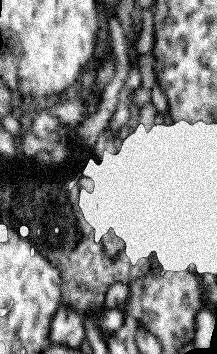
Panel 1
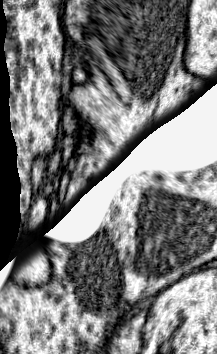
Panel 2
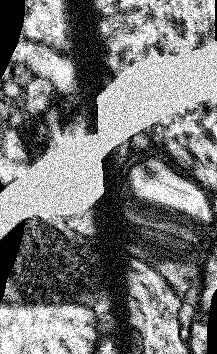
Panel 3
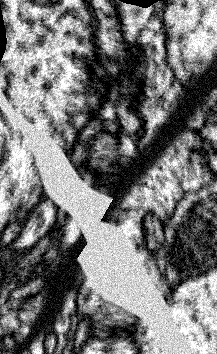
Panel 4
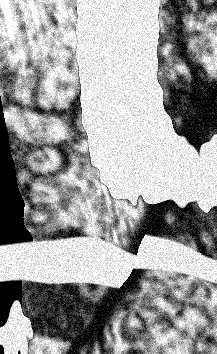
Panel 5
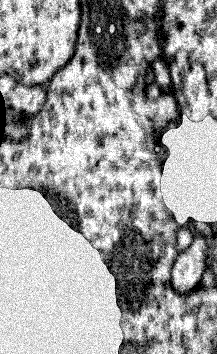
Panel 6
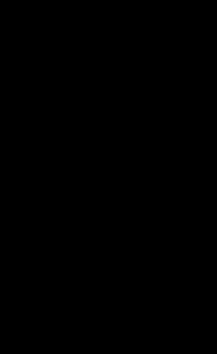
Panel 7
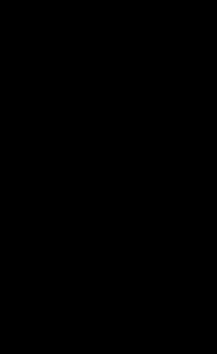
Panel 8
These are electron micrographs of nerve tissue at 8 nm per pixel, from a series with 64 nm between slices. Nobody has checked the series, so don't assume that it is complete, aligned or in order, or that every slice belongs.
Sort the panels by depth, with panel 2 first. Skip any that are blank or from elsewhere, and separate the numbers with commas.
2, 6, 5, 4, 3, 1

